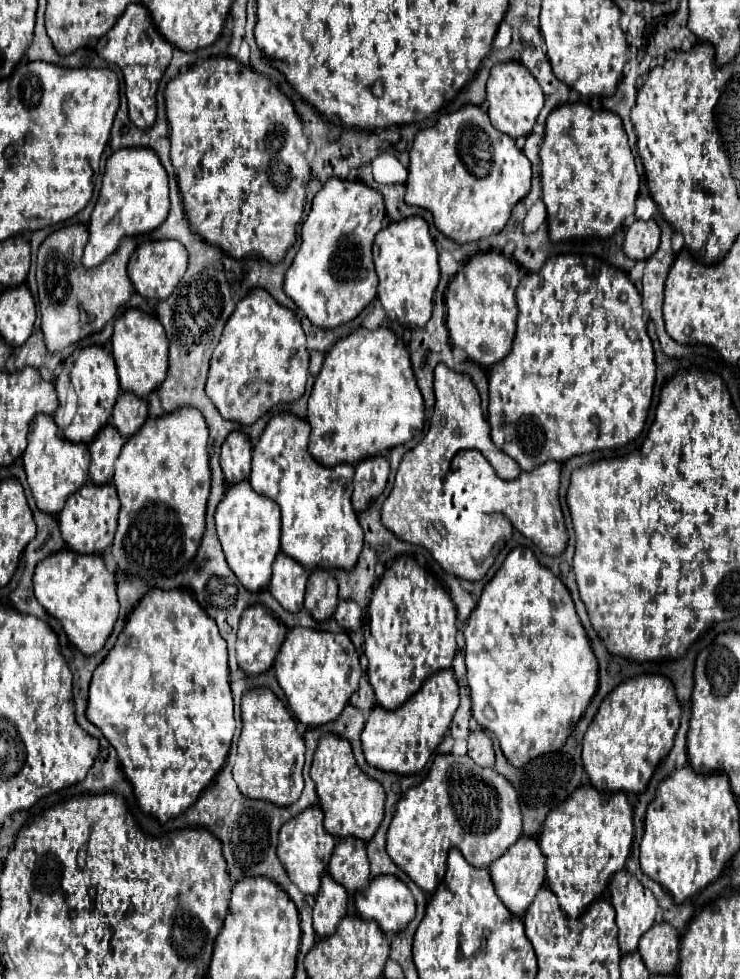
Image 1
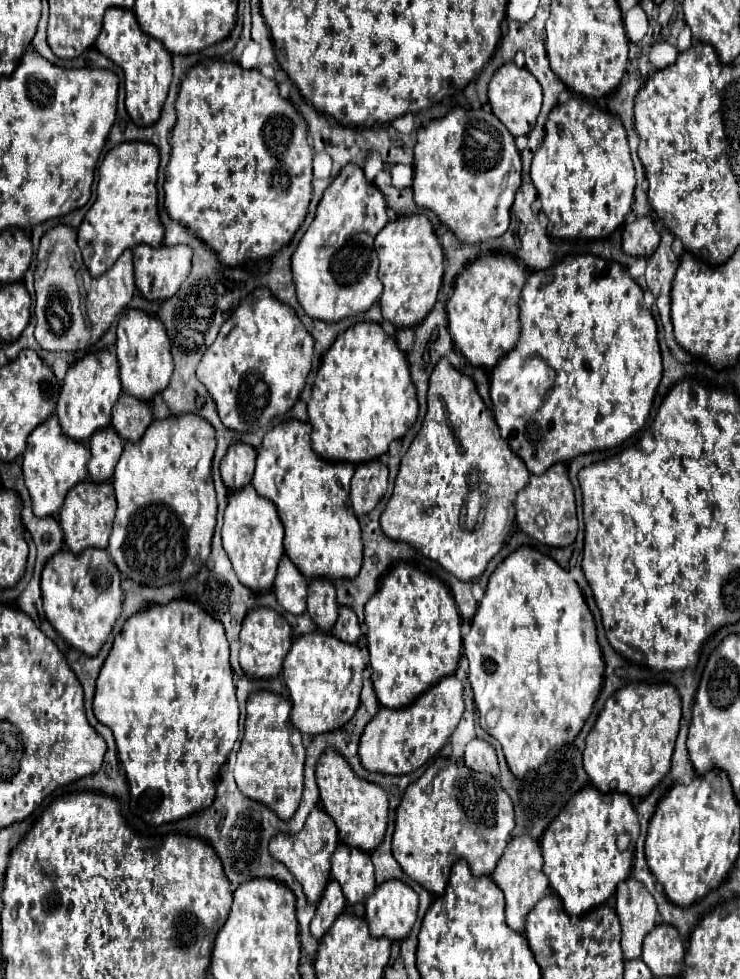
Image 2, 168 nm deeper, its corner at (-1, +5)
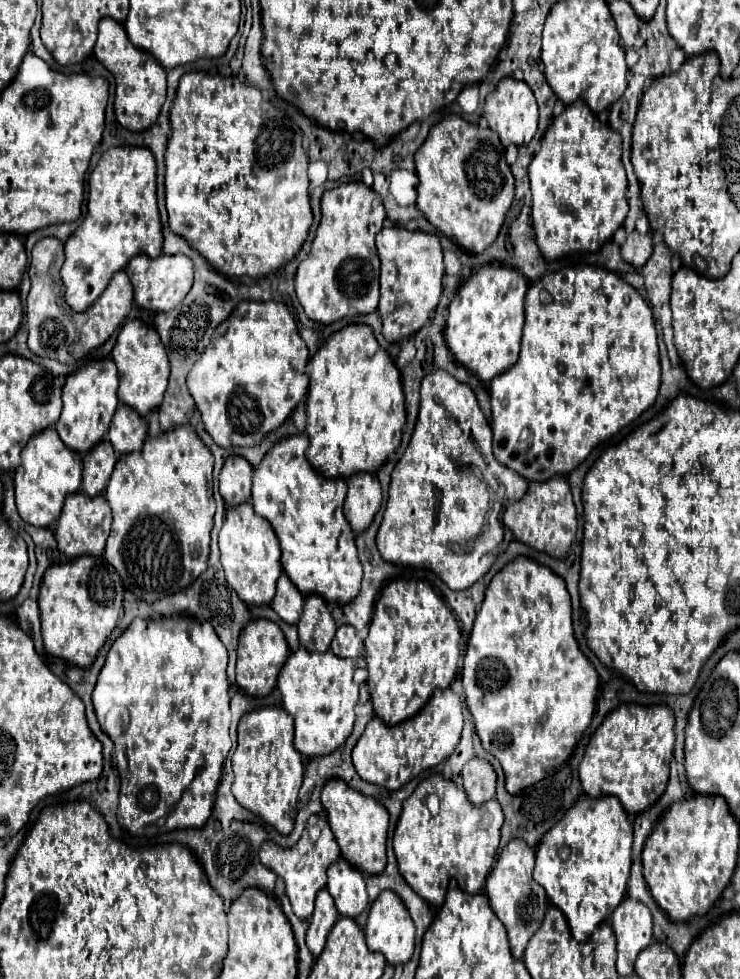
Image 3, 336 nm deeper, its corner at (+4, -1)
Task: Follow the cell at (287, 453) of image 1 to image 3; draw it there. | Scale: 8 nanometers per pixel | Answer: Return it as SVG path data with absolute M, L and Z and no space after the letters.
M294 434L274 444L260 466L254 468L252 504L258 516L268 520L282 548L282 568L304 594L318 594L328 602L350 602L362 580L362 564L356 554L354 534L344 516L346 482L322 476L306 460L306 434Z

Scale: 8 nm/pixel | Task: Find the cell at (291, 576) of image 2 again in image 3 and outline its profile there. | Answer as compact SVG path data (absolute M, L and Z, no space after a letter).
M282 572L276 584L276 596L272 600L272 608L284 622L296 624L302 616L302 604L304 604L304 596L292 584L292 580Z

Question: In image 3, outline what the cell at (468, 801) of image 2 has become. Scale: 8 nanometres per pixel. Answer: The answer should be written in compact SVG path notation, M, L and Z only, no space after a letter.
M432 774L422 780L402 804L402 814L394 832L398 870L406 876L410 888L434 906L444 902L450 878L458 880L458 886L468 894L480 892L496 858L502 824L504 812L496 800L478 806L470 804L460 784L446 780L442 774Z

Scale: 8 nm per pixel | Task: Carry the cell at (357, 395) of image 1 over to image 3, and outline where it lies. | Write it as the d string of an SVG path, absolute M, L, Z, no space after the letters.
M350 324L334 332L308 362L308 376L306 434L310 438L310 448L306 450L306 458L310 464L324 476L338 478L348 478L352 472L376 472L400 446L402 428L406 424L406 408L400 372L388 352L374 338L372 328L366 324Z

